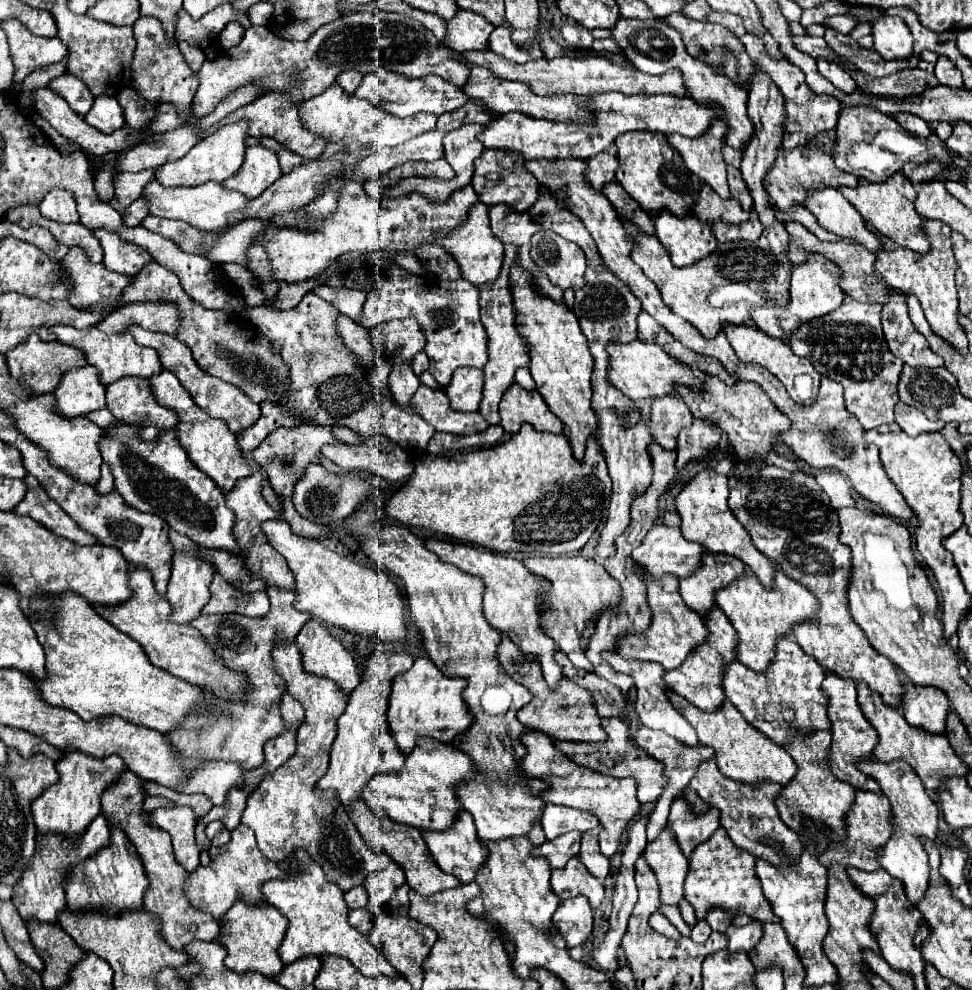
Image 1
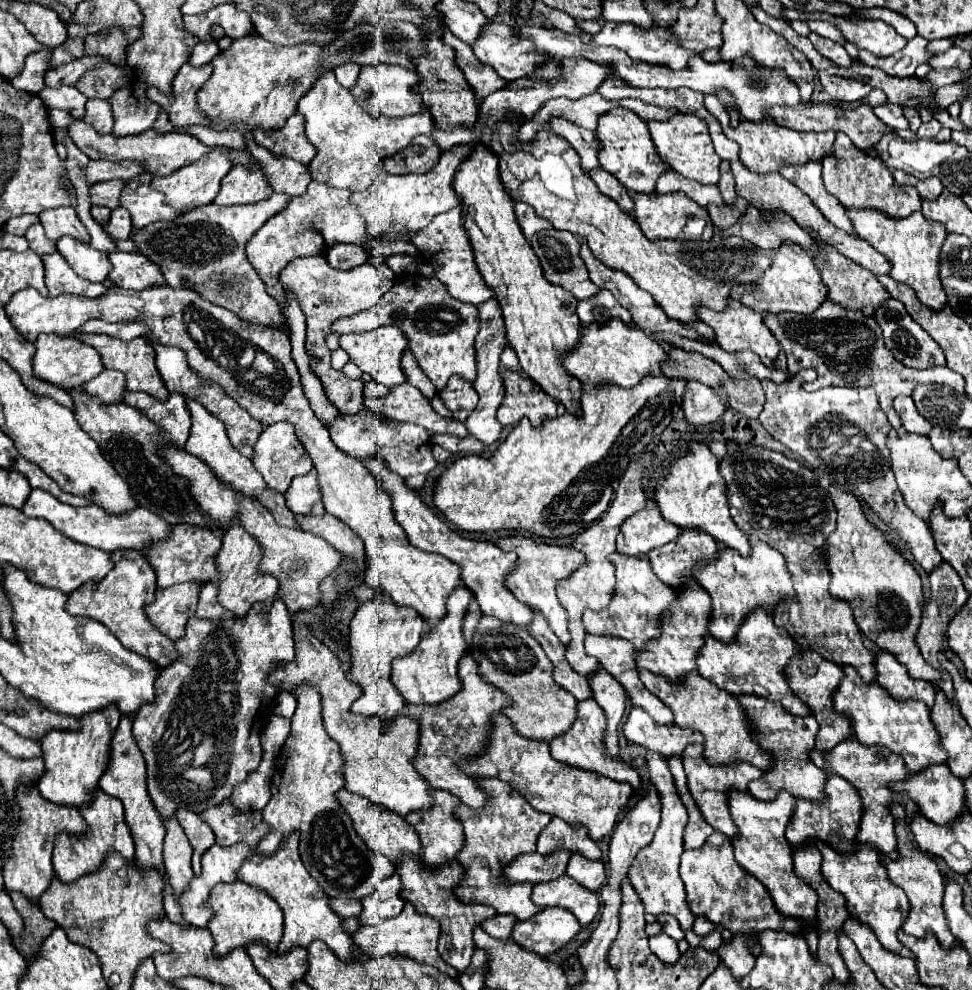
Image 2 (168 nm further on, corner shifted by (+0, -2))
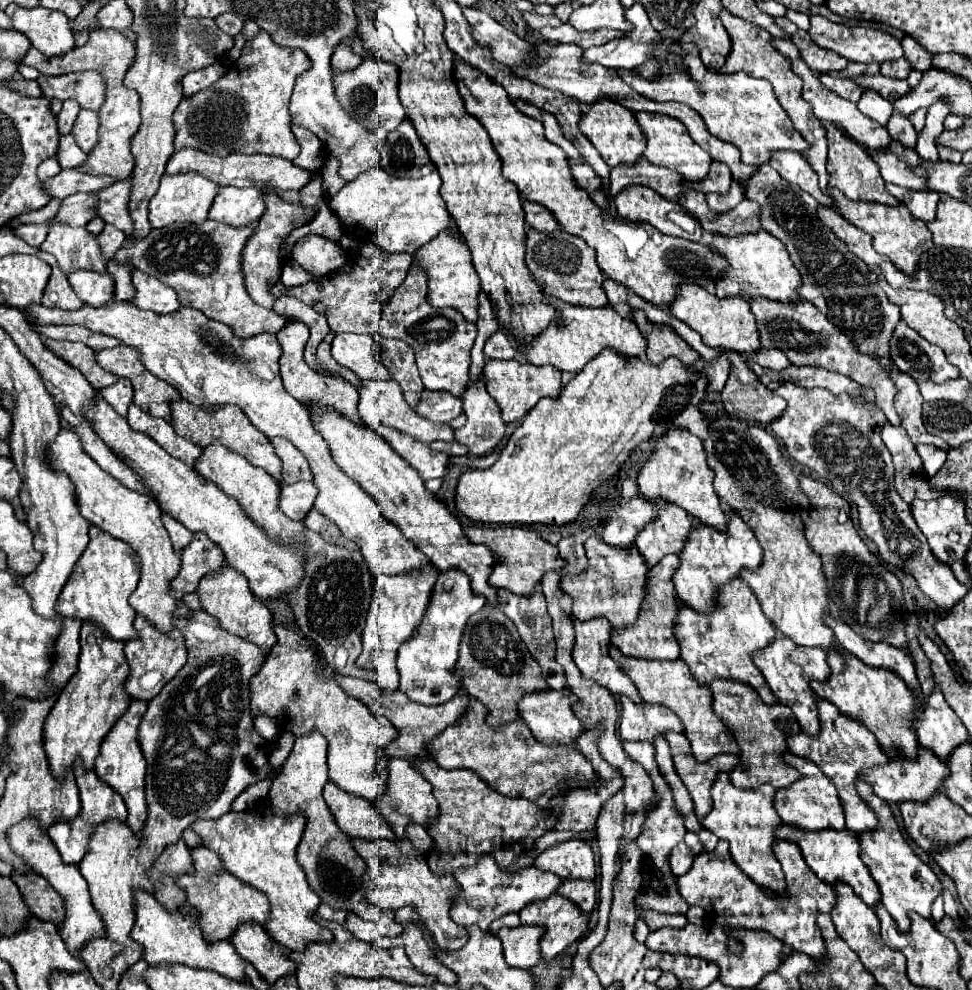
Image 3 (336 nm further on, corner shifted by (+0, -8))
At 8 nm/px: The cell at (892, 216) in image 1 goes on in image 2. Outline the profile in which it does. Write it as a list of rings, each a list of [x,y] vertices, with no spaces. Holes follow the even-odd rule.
[[[837,132],[833,152],[823,158],[823,182],[825,190],[847,208],[875,208],[895,218],[903,218],[915,210],[921,210],[921,198],[917,190],[913,186],[899,186],[893,180],[891,170],[879,158],[855,148],[843,132]]]

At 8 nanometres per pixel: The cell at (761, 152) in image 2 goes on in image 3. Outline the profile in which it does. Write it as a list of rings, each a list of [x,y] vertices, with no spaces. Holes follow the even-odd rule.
[[[661,40],[659,48],[655,50],[657,60],[667,60],[667,68],[663,68],[663,76],[657,82],[643,80],[641,76],[635,76],[635,70],[623,70],[619,76],[639,94],[655,100],[655,102],[681,102],[691,106],[695,112],[701,114],[711,134],[717,138],[731,142],[741,152],[741,162],[751,166],[763,166],[771,160],[771,152],[775,150],[793,150],[793,152],[805,152],[811,148],[811,144],[793,128],[791,118],[787,112],[783,112],[779,100],[775,100],[775,92],[771,84],[763,78],[753,78],[747,74],[721,74],[711,72],[703,68],[703,62],[699,60],[699,52],[685,46],[689,50],[687,56],[673,56],[667,52],[667,44],[673,40]]]

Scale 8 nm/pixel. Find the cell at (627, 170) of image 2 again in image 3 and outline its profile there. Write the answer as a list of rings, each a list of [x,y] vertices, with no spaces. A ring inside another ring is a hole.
[[[611,100],[597,102],[587,112],[583,112],[581,132],[593,142],[593,146],[603,156],[603,160],[607,162],[609,168],[635,166],[647,146],[647,138],[643,138],[643,130],[639,128],[635,114],[631,110],[627,110],[625,106],[619,106],[617,102],[611,102]]]

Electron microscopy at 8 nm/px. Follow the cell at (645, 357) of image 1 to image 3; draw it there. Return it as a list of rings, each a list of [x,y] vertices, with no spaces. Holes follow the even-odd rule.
[[[561,304],[559,306],[563,326],[553,326],[547,328],[539,340],[531,342],[531,346],[521,346],[515,344],[515,348],[527,358],[527,362],[535,366],[555,366],[559,372],[571,372],[577,374],[583,370],[583,366],[599,356],[605,348],[615,350],[619,356],[625,360],[629,358],[645,358],[647,350],[647,340],[639,332],[637,324],[633,320],[623,320],[615,310],[611,308],[581,308],[581,306],[569,306]]]

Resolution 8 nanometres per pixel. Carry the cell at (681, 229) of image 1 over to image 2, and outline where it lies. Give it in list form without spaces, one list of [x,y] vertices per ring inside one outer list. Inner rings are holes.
[[[631,192],[631,198],[635,202],[635,208],[633,208],[633,216],[641,228],[641,232],[655,240],[655,238],[685,238],[685,232],[683,232],[683,226],[687,222],[689,216],[701,216],[705,218],[707,226],[705,226],[705,232],[703,232],[703,240],[709,240],[713,236],[713,222],[709,218],[709,212],[707,208],[699,206],[697,202],[693,202],[691,198],[687,198],[685,194],[679,194],[679,192],[671,192],[671,194],[633,194]]]

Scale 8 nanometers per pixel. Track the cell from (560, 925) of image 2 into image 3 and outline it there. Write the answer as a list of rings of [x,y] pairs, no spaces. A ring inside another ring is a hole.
[[[517,926],[517,928],[501,928],[497,936],[503,942],[505,962],[515,968],[533,968],[541,960],[541,938],[545,930],[543,926]]]

